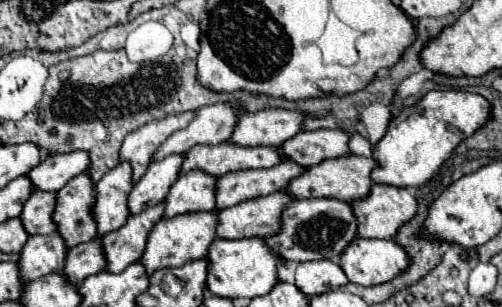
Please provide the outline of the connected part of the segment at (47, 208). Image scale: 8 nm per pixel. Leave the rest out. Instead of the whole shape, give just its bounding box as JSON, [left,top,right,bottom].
[21,191,57,235]

